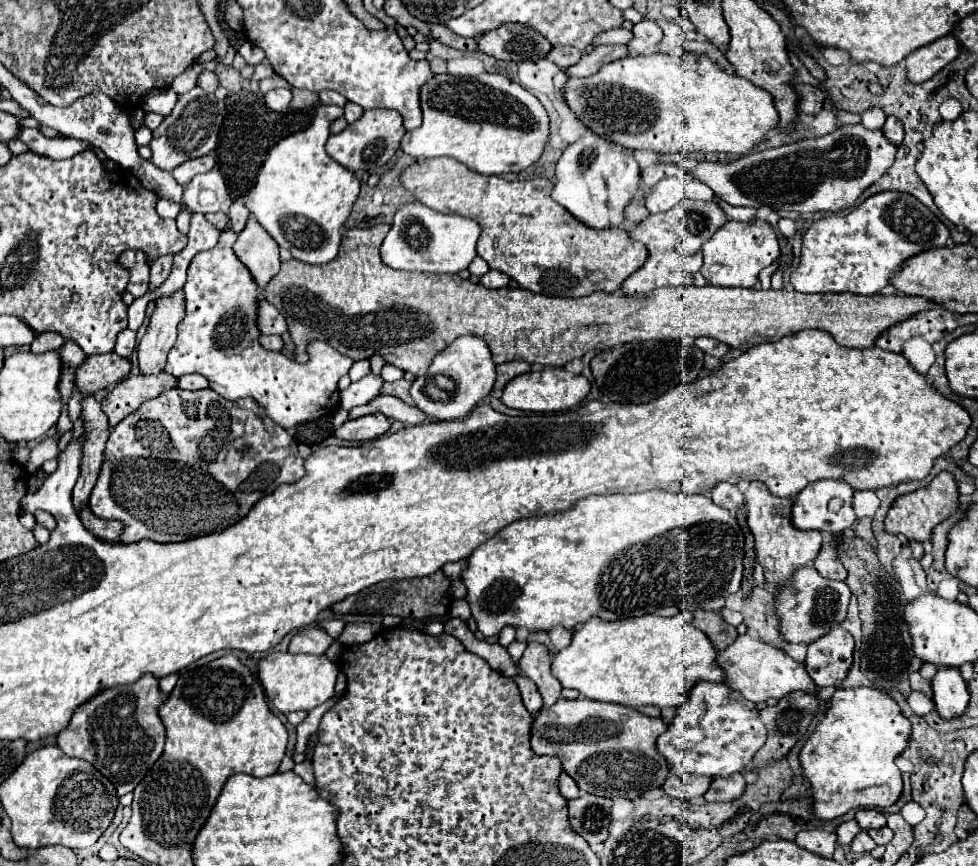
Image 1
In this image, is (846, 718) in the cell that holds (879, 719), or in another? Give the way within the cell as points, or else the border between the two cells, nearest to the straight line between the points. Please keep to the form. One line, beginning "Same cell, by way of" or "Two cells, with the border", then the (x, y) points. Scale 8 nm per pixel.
Same cell, by way of (864, 718)

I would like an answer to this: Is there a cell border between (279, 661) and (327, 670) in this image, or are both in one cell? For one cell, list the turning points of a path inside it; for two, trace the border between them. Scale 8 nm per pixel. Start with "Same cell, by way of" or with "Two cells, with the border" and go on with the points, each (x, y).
Same cell, by way of (312, 674)

